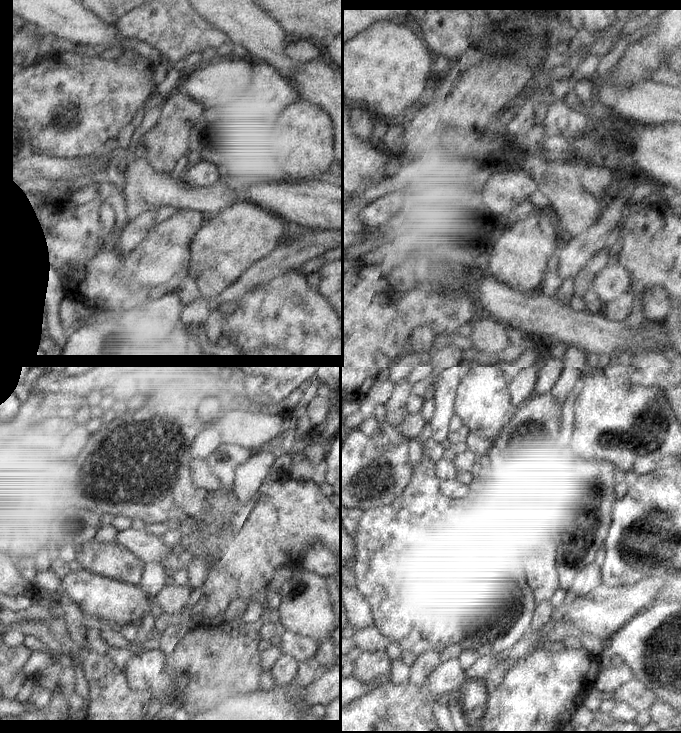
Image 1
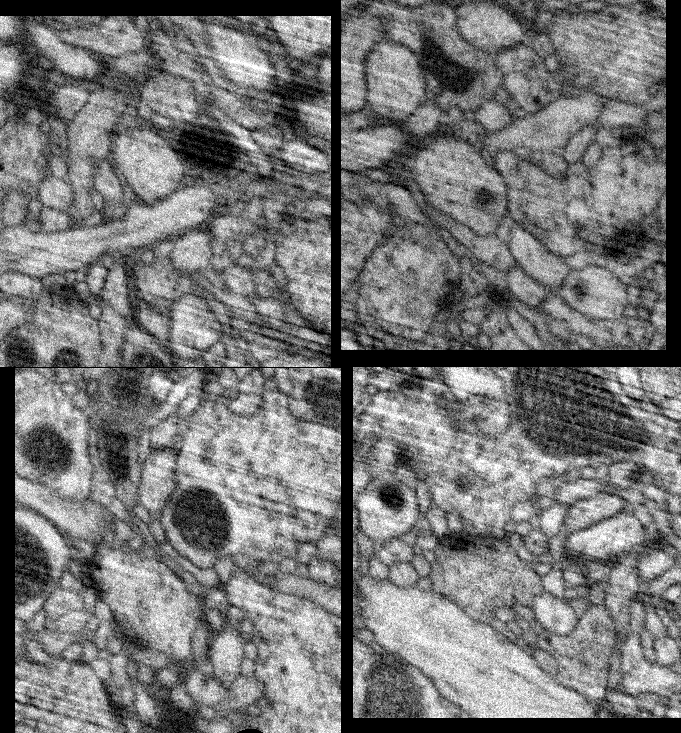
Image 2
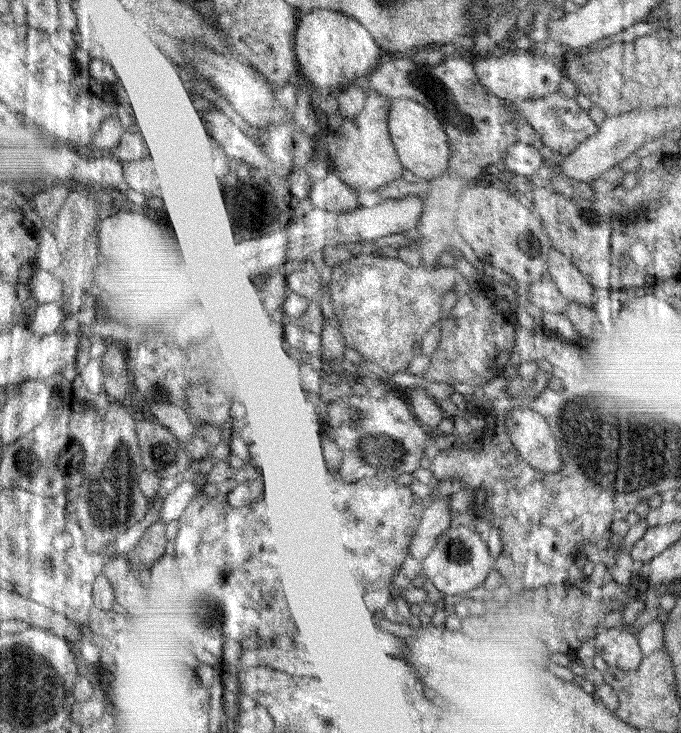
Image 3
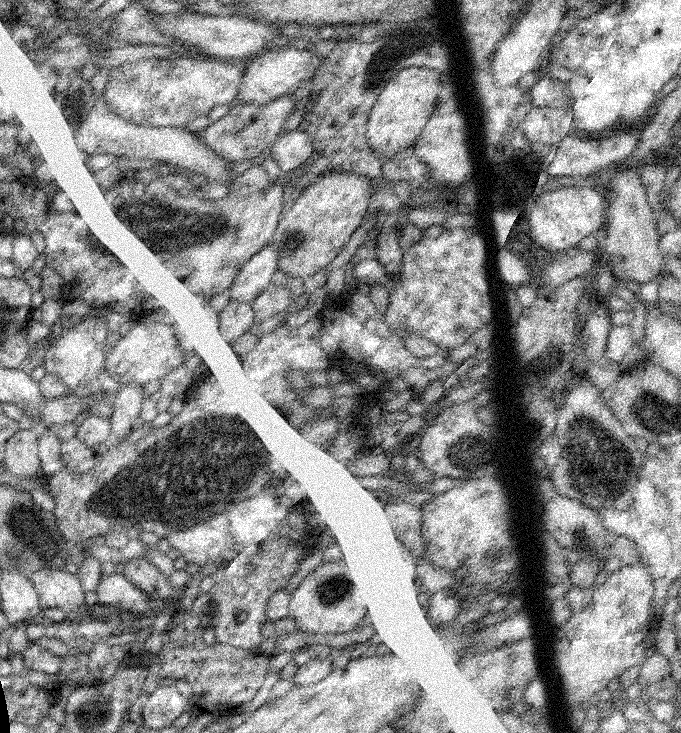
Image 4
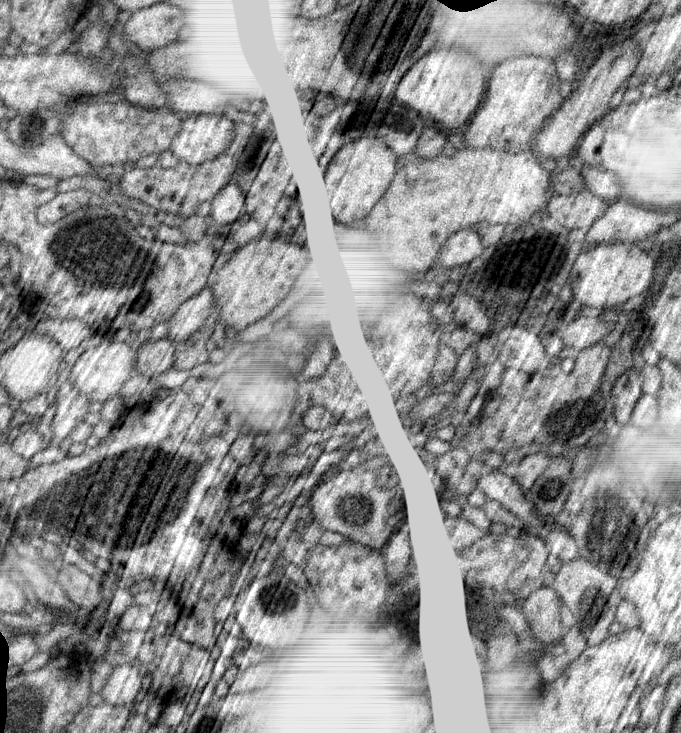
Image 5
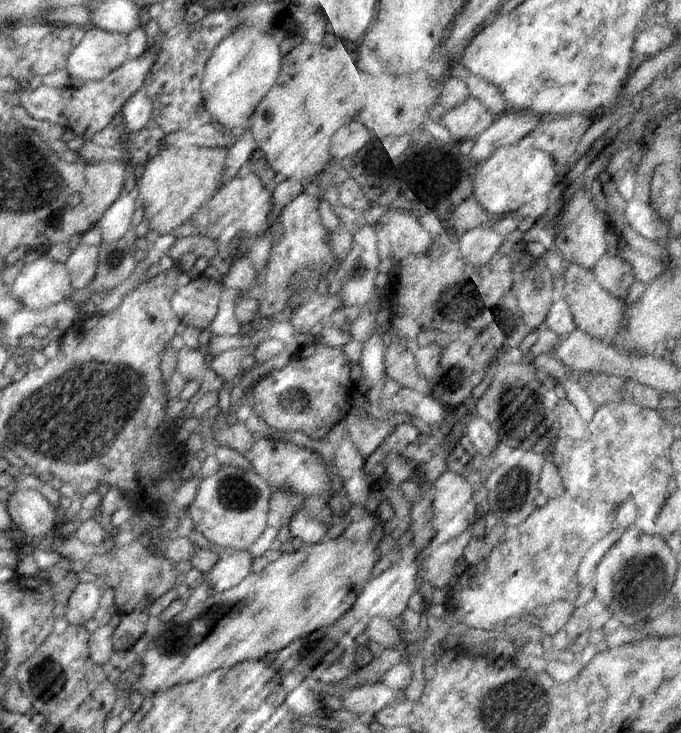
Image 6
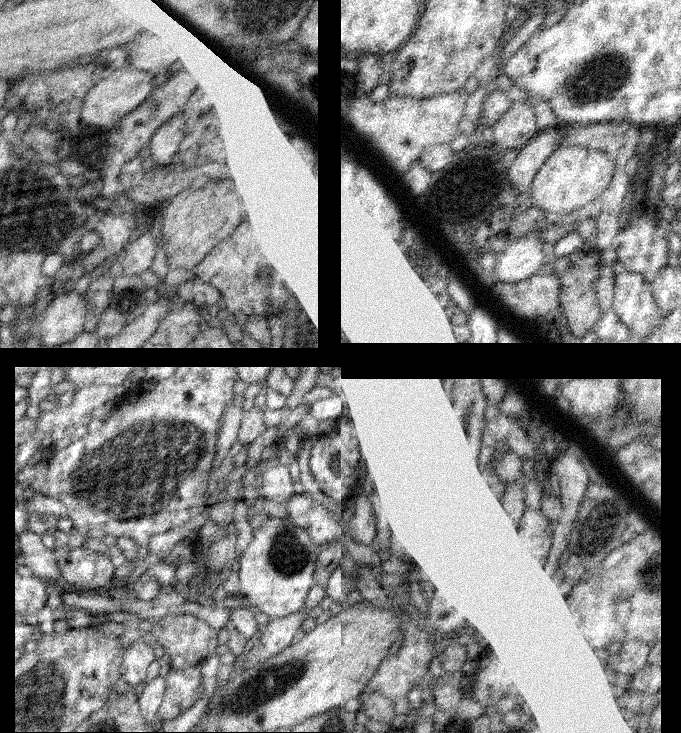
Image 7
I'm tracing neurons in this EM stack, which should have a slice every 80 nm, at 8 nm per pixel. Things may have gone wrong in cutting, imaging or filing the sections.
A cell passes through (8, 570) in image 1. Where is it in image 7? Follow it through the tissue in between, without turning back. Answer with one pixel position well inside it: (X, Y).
(24, 594)

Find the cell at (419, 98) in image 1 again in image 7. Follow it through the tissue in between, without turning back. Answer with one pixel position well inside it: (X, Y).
(373, 13)

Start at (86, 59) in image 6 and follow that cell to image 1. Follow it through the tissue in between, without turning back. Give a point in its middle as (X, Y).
(216, 83)

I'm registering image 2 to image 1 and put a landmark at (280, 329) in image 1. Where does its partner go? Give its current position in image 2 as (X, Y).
(418, 272)

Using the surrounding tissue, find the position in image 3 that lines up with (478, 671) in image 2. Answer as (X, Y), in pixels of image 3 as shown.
(557, 721)

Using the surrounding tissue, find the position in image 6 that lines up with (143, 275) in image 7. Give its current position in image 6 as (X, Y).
(130, 231)

